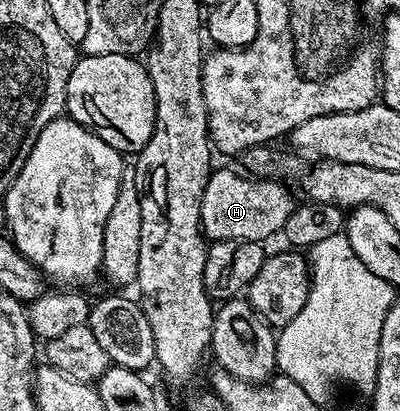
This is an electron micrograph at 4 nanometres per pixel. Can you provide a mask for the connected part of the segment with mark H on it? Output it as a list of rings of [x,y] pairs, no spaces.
[[[221,168],[212,173],[203,190],[201,199],[201,230],[206,241],[214,240],[260,240],[268,241],[268,236],[273,236],[282,231],[287,218],[293,212],[295,199],[284,188],[282,181],[277,178],[250,178],[240,171],[232,172],[229,168]]]

